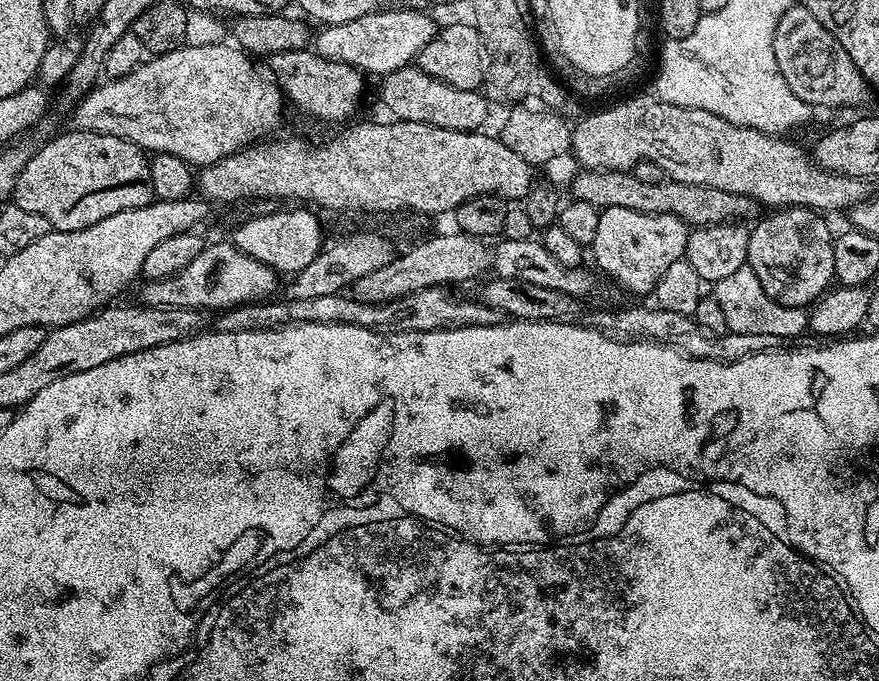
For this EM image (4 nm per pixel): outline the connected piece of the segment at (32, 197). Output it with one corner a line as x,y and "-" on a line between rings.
67,131
40,149
37,147
20,171
20,177
16,179
14,203
22,206
22,210
30,210
30,214
42,214
42,218
46,218
46,222
50,222
52,229
57,232
69,232
94,226
94,222
102,222
102,218
110,218
110,214
118,214
123,208
141,208
152,203
150,160
145,149
129,140
101,132

